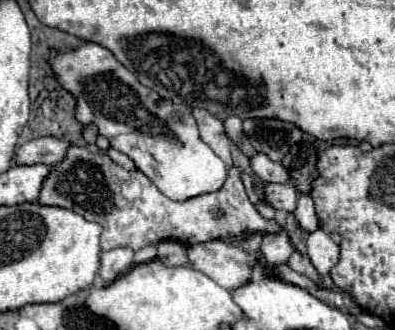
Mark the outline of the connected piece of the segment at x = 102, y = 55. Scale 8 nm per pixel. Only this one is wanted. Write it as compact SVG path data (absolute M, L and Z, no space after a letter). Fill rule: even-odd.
M86 42L72 50L50 50L48 66L56 82L74 96L76 118L86 128L94 124L110 146L124 152L136 168L146 174L170 200L186 200L204 192L220 190L226 180L226 164L202 142L190 108L162 100L154 90L142 86L110 50Z

